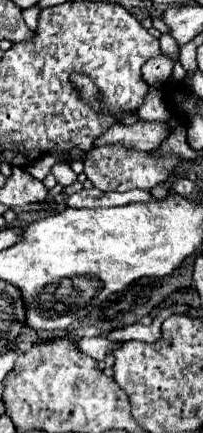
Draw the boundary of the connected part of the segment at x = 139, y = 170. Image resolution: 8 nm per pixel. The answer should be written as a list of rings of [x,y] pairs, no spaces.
[[[103,146],[103,148],[93,148],[89,152],[71,150],[69,156],[71,158],[83,158],[87,178],[95,184],[95,188],[99,188],[103,192],[127,192],[133,188],[151,190],[157,184],[165,182],[169,172],[173,172],[173,168],[181,162],[181,158],[177,158],[177,156],[153,160],[149,156],[149,152],[139,152],[139,150],[123,148],[123,146]]]

